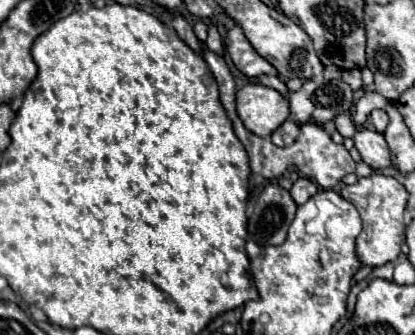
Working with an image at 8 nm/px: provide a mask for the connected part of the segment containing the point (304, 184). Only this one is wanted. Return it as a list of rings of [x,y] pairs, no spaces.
[[[298,178],[294,182],[294,186],[290,188],[290,194],[292,194],[292,198],[294,198],[296,204],[304,204],[316,192],[318,192],[318,186],[310,178]]]

